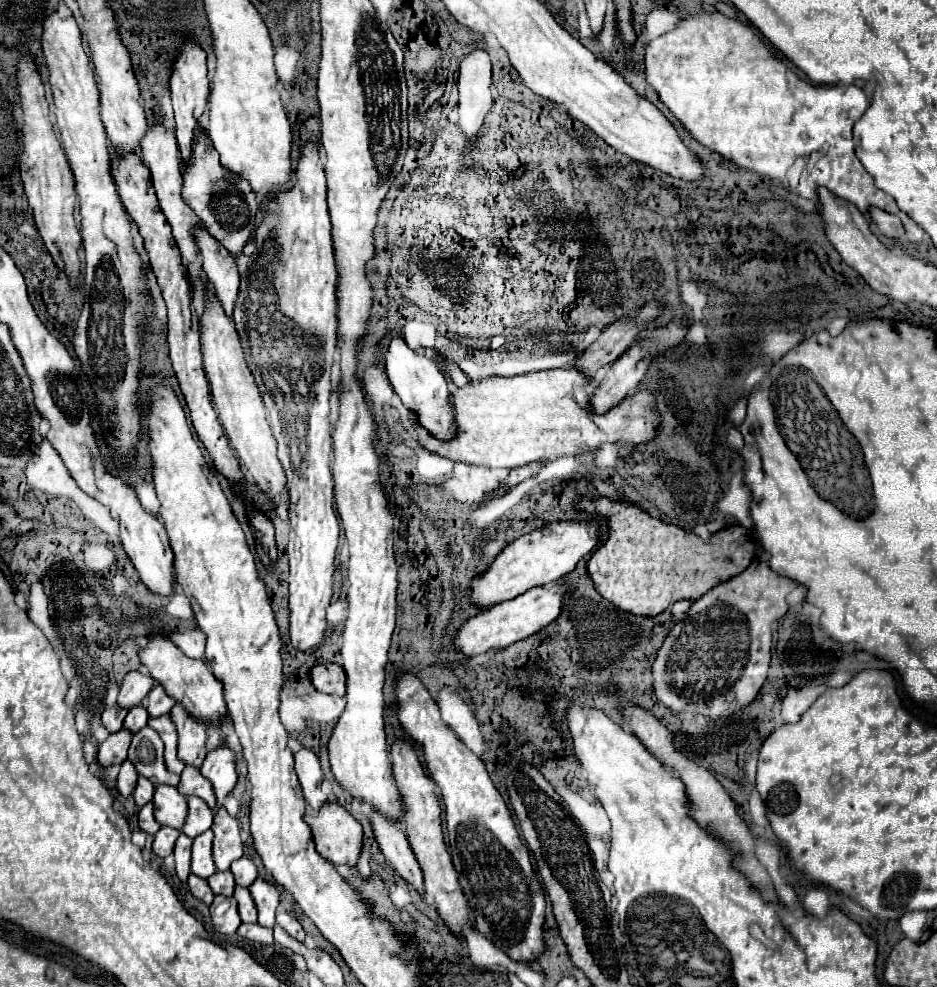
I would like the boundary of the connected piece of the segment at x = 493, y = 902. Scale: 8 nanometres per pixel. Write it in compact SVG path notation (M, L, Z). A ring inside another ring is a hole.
M399 672L395 676L395 692L397 692L397 720L401 724L401 730L407 734L411 742L415 742L421 748L429 776L441 790L453 864L459 874L459 882L465 890L465 896L471 904L477 930L481 930L487 938L491 938L497 944L497 948L501 948L511 960L529 962L537 958L543 952L541 930L543 930L543 918L545 918L543 914L545 896L543 896L543 888L539 886L539 876L535 876L535 868L531 864L529 852L521 844L519 832L511 820L511 812L503 796L493 786L481 758L473 754L455 736L455 732L441 720L437 704L433 702L429 690L423 686L423 682L417 676L409 672Z

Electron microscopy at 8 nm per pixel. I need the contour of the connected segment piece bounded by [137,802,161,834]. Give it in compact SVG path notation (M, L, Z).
M151 802L145 804L145 806L139 810L137 818L139 818L139 828L145 830L147 834L155 834L155 832L161 828L161 824L159 824L159 822L155 820L155 816L153 816L153 804L151 804Z

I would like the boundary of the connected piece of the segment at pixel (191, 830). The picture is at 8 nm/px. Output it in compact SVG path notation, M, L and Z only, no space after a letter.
M187 796L189 802L189 814L185 820L185 826L181 828L185 836L195 838L199 834L203 834L205 830L211 828L213 824L213 810L197 796Z

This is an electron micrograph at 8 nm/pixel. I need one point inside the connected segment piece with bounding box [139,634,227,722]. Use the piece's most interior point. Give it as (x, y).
(189, 681)

